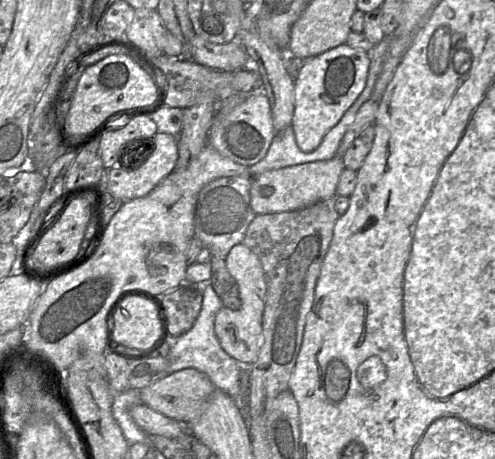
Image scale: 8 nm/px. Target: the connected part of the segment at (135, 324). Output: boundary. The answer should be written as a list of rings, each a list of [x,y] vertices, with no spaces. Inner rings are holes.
[[[127,297],[112,313],[111,334],[124,346],[149,348],[162,334],[157,305],[142,297]]]

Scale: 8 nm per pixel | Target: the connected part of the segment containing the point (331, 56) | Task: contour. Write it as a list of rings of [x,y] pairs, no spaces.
[[[343,44],[304,61],[294,79],[294,113],[291,126],[301,151],[315,150],[363,92],[370,58],[366,51]]]

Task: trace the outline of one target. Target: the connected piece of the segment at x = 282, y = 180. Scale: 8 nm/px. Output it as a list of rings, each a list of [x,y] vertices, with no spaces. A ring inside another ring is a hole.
[[[340,157],[285,168],[268,170],[254,177],[250,187],[250,205],[256,215],[288,212],[305,208],[337,196],[337,185],[345,166]]]

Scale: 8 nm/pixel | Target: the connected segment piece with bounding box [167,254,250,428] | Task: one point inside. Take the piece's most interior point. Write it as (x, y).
(199, 348)

